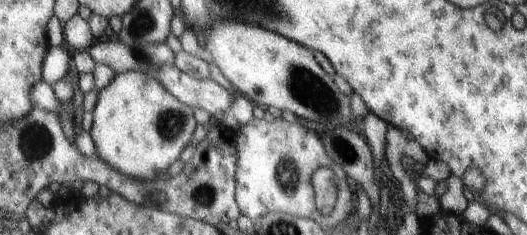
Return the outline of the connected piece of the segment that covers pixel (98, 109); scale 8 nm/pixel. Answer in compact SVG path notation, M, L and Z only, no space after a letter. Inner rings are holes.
M146 72L118 73L107 88L98 91L98 95L93 112L94 125L90 130L97 157L137 180L159 183L158 177L181 158L181 152L193 138L197 128L193 108Z

